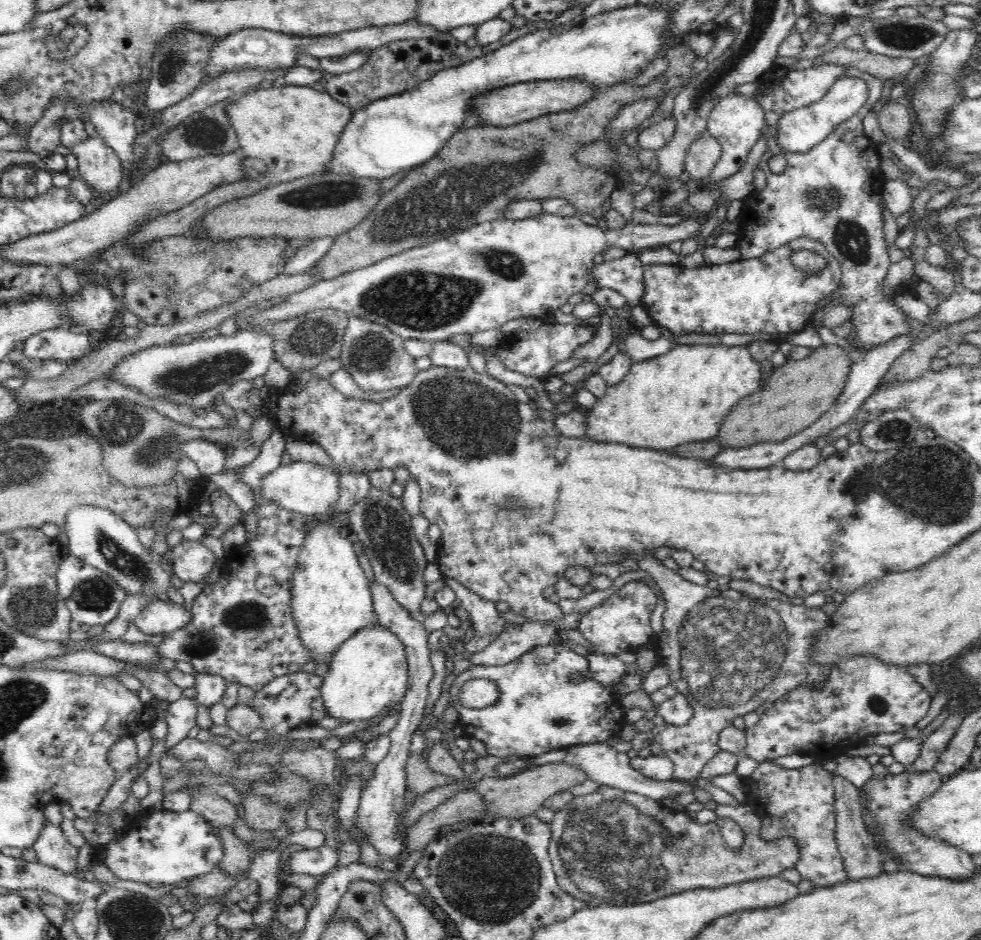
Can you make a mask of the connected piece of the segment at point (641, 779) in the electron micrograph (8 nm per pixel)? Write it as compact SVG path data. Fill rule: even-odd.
M603 742L569 747L563 762L584 769L588 778L598 782L599 785L608 785L625 792L634 792L658 802L674 795L693 793L692 788L696 785L696 783L679 781L678 779L659 781L648 778L630 766L630 757L627 753L618 752L614 747L603 744Z

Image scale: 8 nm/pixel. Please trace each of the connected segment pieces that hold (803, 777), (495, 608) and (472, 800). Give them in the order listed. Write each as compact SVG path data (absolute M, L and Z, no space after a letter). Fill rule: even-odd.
M766 761L761 762L750 776L743 777L743 783L747 788L746 805L756 814L761 837L767 841L786 836L797 840L800 858L795 867L802 879L811 880L815 887L829 887L849 878L835 839L835 791L832 772L826 771L823 764L817 762L786 769L773 761Z
M448 577L442 578L461 600L462 608L469 613L471 634L465 640L465 650L472 654L479 653L496 638L497 634L507 630L508 622L500 617L503 608L494 601L478 596L461 582Z
M476 790L456 794L434 810L423 814L418 822L410 826L404 838L403 858L414 850L426 848L443 826L470 819L485 819L486 811L484 798Z

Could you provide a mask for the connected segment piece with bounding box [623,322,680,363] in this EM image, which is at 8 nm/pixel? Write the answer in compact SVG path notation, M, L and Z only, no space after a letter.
M630 322L625 324L623 333L626 344L625 353L634 363L666 354L671 348L680 345L662 337L658 338L658 340L646 341L640 331L634 332L634 328L631 326Z

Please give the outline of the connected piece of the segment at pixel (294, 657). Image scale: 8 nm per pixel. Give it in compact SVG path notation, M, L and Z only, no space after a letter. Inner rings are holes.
M274 428L270 437L262 443L257 458L238 473L238 480L247 484L254 493L255 505L253 511L258 516L258 527L252 540L247 540L244 546L240 545L238 558L234 566L222 566L222 576L218 581L206 585L201 593L194 598L191 607L191 619L184 627L174 632L164 633L164 642L156 646L163 659L172 659L175 663L183 661L192 664L197 673L206 672L224 678L228 683L237 683L250 687L253 691L261 690L274 678L292 673L298 673L310 661L310 653L302 644L298 636L298 629L294 622L291 609L293 574L298 562L298 554L302 552L308 522L311 517L297 516L289 510L266 501L262 497L262 478L277 470L284 462L284 451L288 436ZM258 578L270 578L278 584L256 584Z

